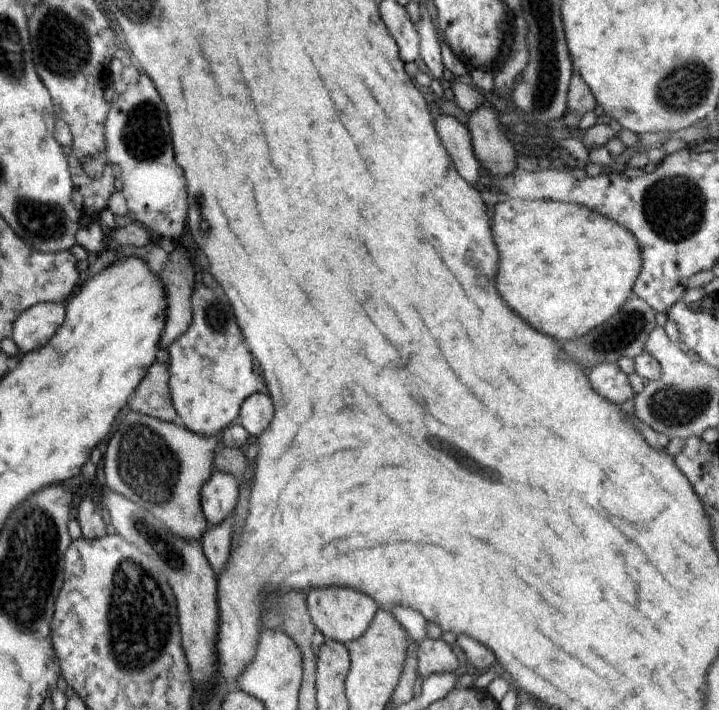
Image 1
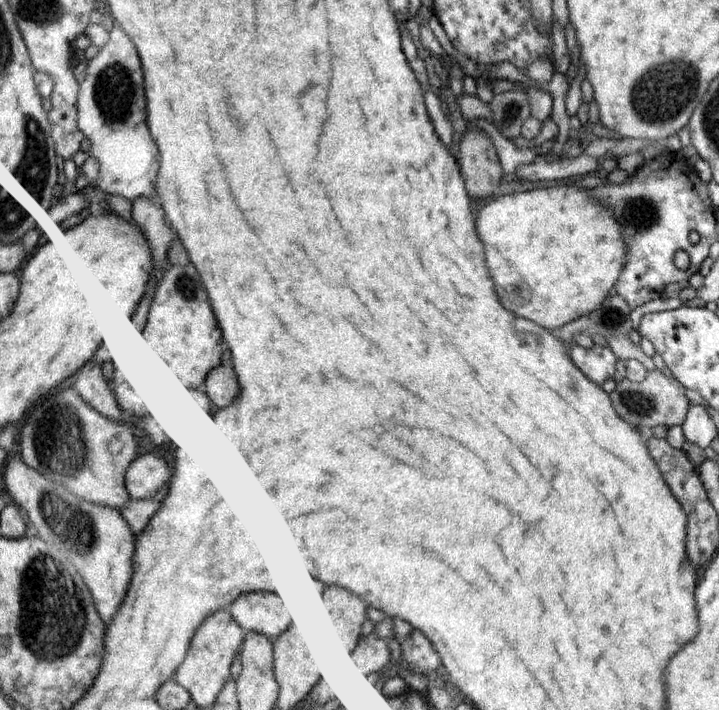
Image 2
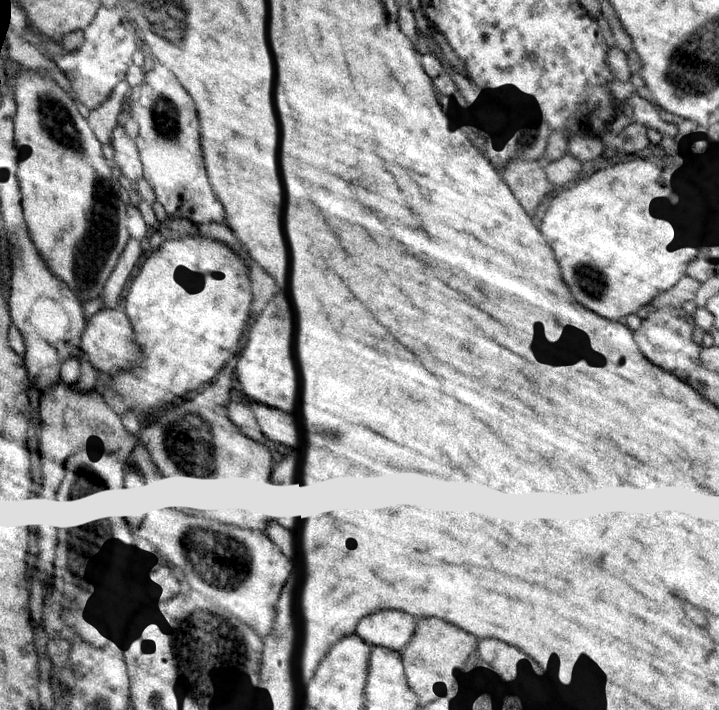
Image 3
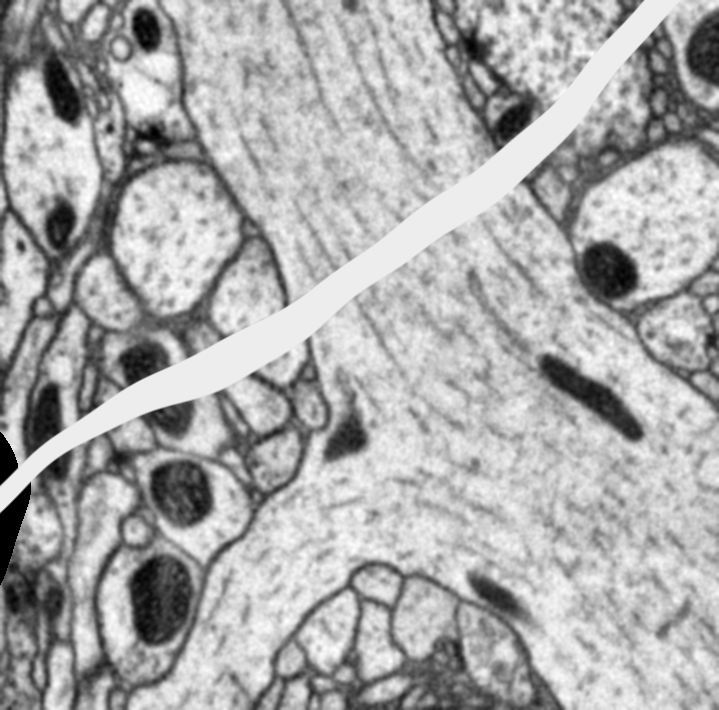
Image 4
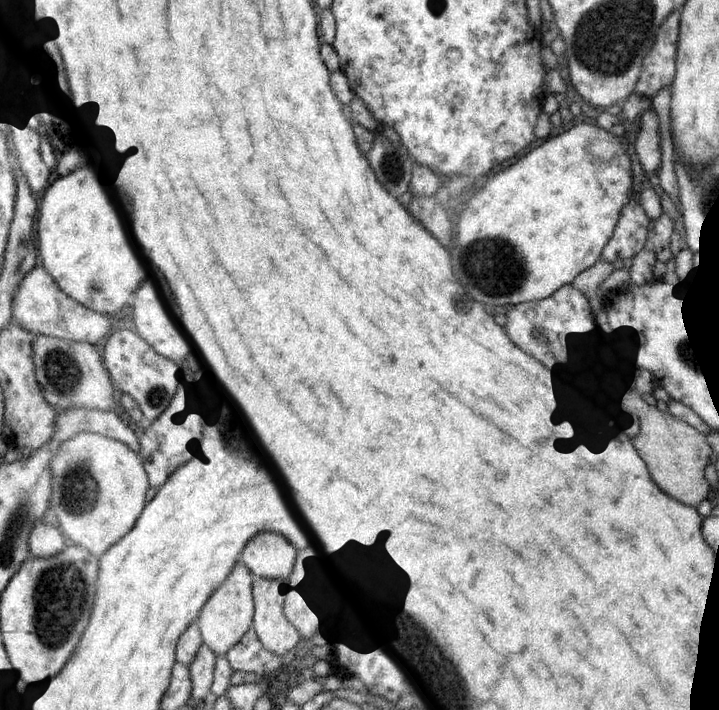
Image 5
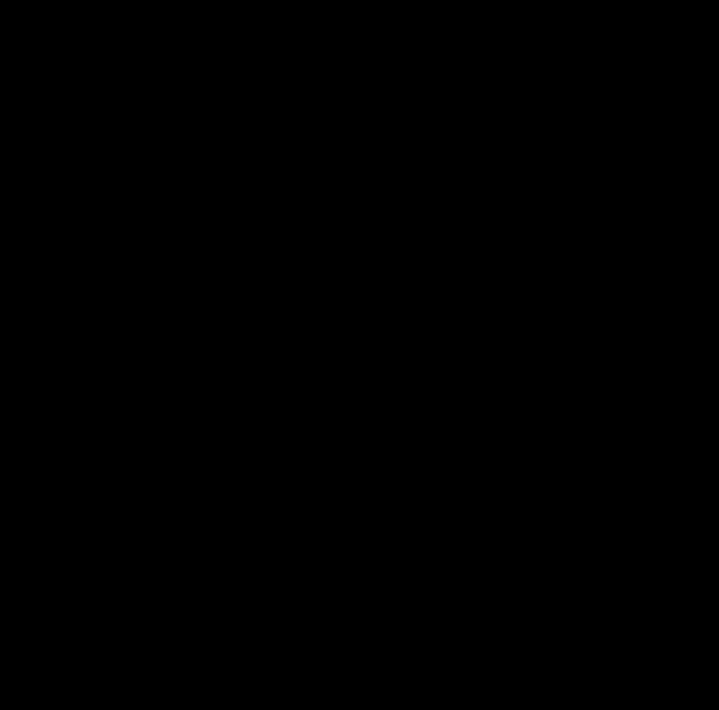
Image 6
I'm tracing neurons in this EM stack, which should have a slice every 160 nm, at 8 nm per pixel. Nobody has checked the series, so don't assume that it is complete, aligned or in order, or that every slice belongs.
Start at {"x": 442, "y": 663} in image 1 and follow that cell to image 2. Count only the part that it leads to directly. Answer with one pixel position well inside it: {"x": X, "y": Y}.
{"x": 371, "y": 654}

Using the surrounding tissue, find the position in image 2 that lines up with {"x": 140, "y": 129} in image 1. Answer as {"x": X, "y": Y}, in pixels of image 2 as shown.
{"x": 122, "y": 97}

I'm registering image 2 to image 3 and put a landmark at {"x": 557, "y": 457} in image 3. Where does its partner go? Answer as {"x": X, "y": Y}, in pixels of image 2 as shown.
{"x": 492, "y": 450}

